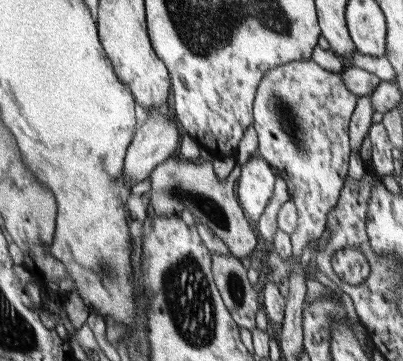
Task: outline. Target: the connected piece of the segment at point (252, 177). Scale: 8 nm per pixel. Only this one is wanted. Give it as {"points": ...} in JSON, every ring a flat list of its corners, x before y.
{"points":[[251,156,245,164,237,164,239,176,235,180,235,198,241,204,245,218,255,226,259,214,263,214,267,200,273,192,273,172,265,160]]}

